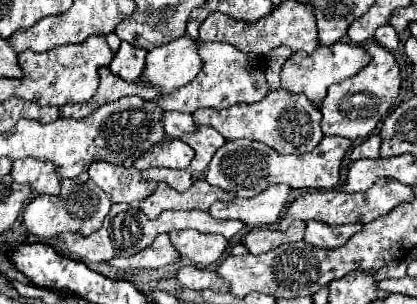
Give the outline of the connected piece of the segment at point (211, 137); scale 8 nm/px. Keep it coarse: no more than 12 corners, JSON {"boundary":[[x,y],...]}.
{"boundary":[[196,126],[180,136],[196,152],[190,170],[208,168],[214,152],[226,142],[214,128]]}

